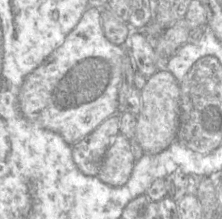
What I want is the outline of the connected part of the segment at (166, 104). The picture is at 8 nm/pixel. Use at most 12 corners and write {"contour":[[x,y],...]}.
{"contour":[[161,67],[141,90],[135,138],[158,154],[177,139],[180,85]]}

